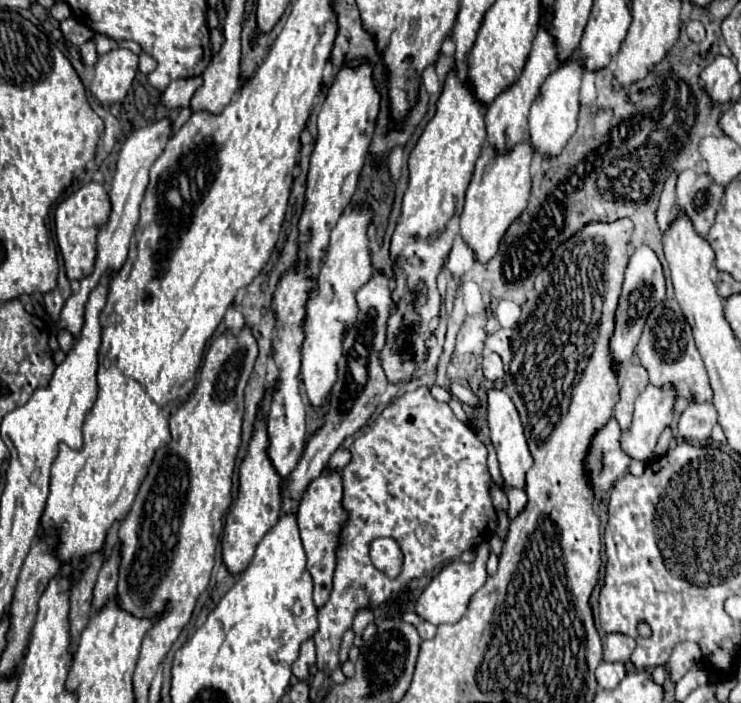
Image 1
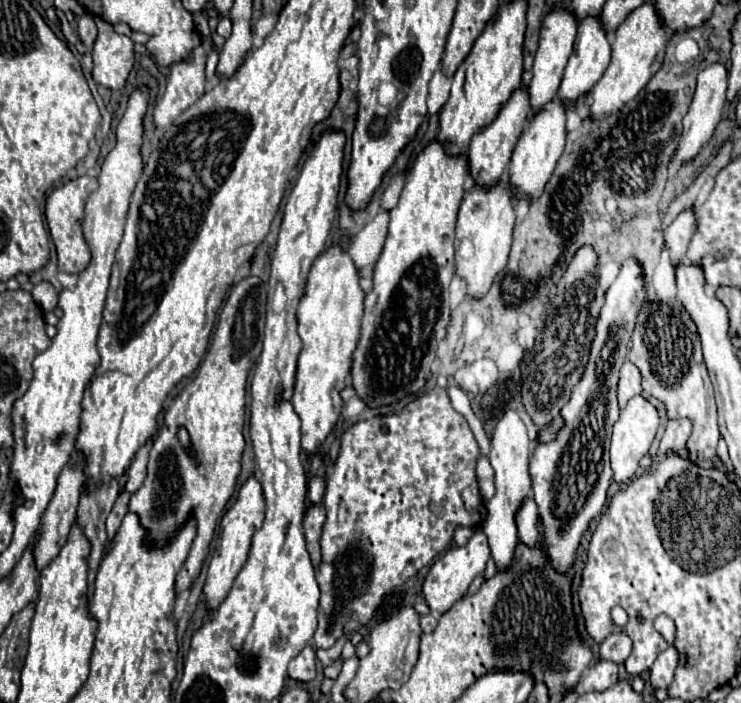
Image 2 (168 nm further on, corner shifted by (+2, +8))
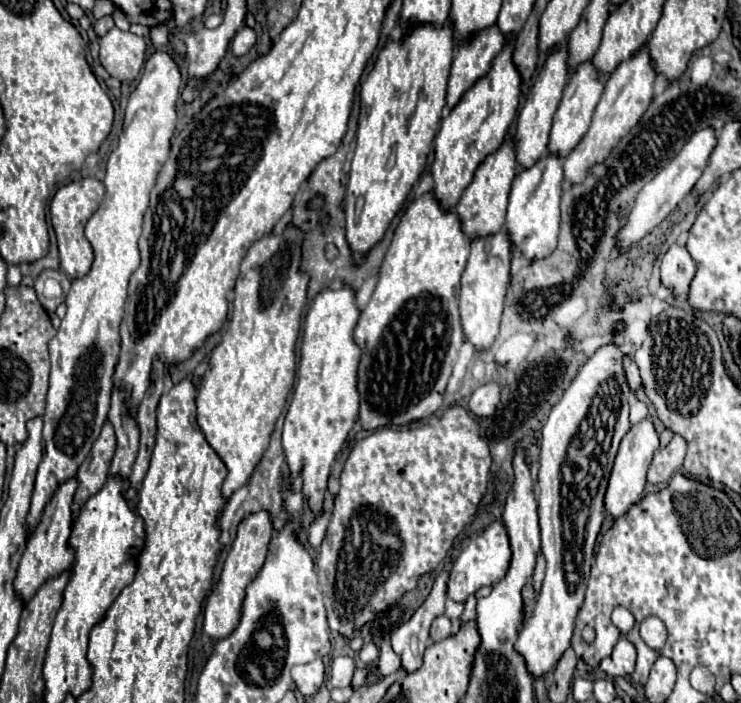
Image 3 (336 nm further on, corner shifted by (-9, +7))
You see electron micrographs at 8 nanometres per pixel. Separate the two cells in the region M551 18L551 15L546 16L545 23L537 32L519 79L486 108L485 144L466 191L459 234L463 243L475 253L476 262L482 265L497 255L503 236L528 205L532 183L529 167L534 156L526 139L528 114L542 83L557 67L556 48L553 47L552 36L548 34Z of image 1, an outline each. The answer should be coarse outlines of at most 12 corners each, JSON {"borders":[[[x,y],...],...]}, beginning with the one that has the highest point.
{"borders":[[[546,16],[519,79],[486,108],[485,143],[524,142],[530,107],[557,67]],[[526,138],[506,155],[484,144],[459,234],[485,265],[528,205]]]}

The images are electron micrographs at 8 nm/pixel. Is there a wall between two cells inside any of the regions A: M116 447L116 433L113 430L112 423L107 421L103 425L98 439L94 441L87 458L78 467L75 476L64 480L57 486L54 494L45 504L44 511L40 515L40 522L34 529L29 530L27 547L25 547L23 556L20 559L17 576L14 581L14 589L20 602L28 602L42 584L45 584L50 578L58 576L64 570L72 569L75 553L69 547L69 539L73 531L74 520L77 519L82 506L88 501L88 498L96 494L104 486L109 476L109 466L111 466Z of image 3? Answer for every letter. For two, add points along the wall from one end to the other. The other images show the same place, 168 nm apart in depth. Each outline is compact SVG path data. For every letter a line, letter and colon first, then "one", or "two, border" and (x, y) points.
A: two, border (75, 476), (77, 477), (78, 485), (74, 492), (71, 506), (74, 519)

